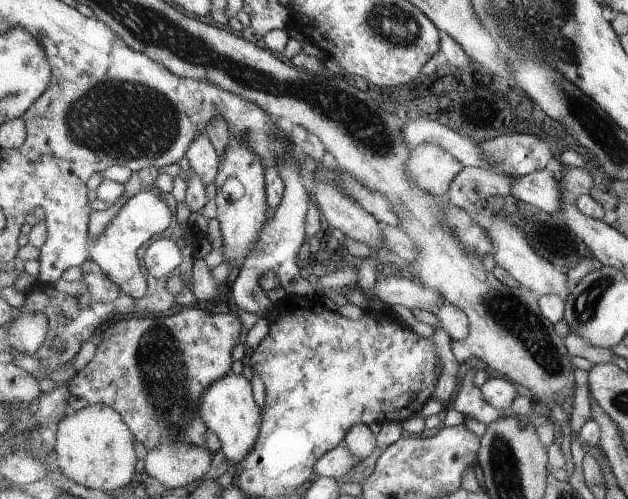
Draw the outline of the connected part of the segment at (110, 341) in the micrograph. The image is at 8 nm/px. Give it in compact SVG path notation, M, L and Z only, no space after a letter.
M199 304L185 306L181 312L168 317L119 319L100 333L101 342L93 359L70 379L71 399L65 413L77 413L89 405L109 405L128 423L133 437L148 452L169 441L207 449L205 437L210 430L197 409L205 389L232 371L233 349L239 343L243 329L239 317L229 313L207 313Z

